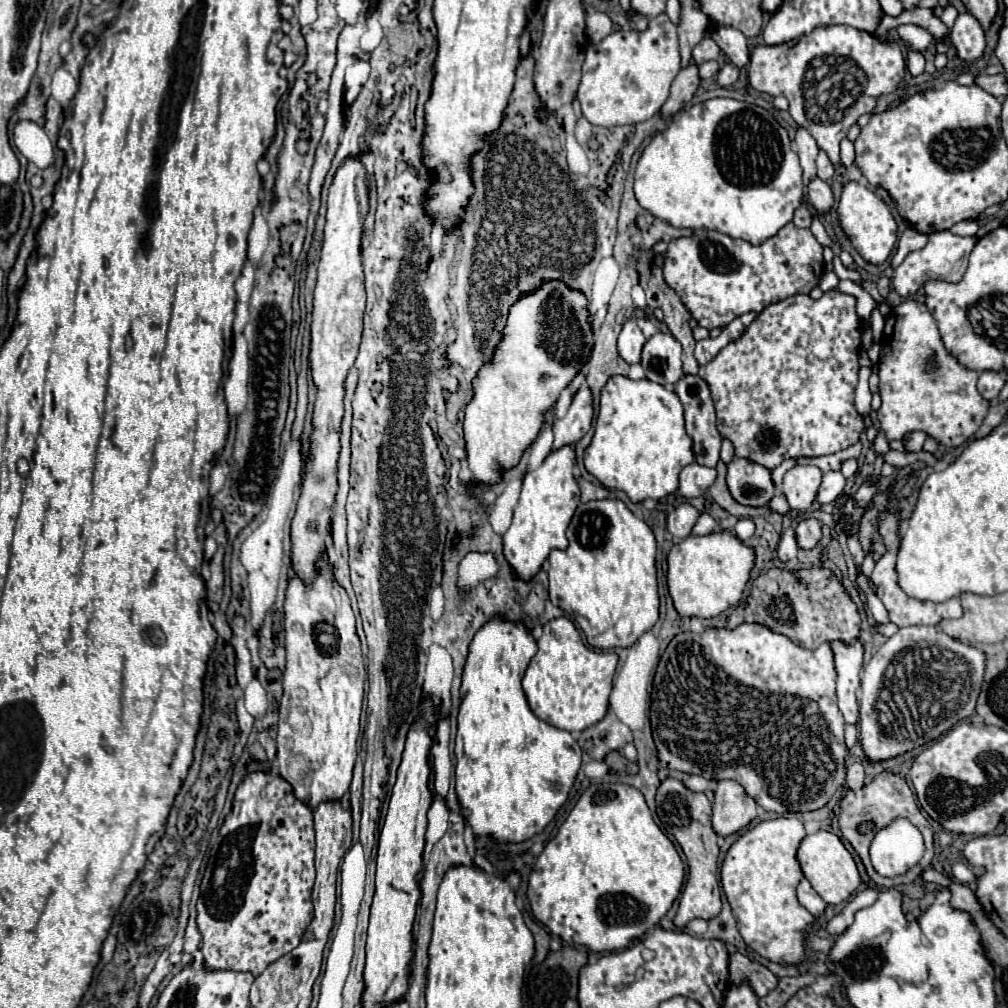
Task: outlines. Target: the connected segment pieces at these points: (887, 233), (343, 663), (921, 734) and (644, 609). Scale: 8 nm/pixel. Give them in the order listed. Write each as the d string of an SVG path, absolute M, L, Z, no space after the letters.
M848 182L844 186L844 192L842 192L842 198L838 204L838 214L840 214L840 226L844 228L852 246L858 250L858 254L866 262L882 264L890 258L894 244L898 240L898 224L888 208L888 204L880 196L876 196L870 188L862 186L858 182Z
M318 574L316 582L312 586L304 586L298 578L292 578L286 590L286 602L284 602L284 630L286 630L286 670L284 670L284 696L280 702L280 722L278 722L278 736L276 736L276 744L278 744L278 776L282 776L290 786L292 786L292 794L296 800L300 800L302 804L306 804L308 808L316 810L320 804L324 802L340 802L348 790L350 790L350 782L352 782L352 770L354 770L354 762L358 756L358 738L360 738L360 710L362 710L362 696L364 696L364 660L362 660L362 652L360 652L360 640L356 636L356 626L354 626L354 612L350 608L350 600L344 592L342 586L336 584L334 576L330 574L330 580L326 580L322 574Z
M934 626L900 628L864 668L860 688L860 742L870 760L888 760L916 746L928 744L950 730L956 722L974 714L978 686L982 684L984 654L968 644L962 644Z
M606 498L578 504L576 514L566 530L568 548L552 550L548 556L550 600L580 624L590 646L608 650L632 646L640 634L650 630L658 620L658 582L656 582L656 540L648 524L636 518L622 500Z

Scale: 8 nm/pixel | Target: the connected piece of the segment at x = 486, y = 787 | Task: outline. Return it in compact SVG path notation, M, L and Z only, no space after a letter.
M490 618L472 638L462 672L458 734L456 734L456 792L462 806L470 808L468 824L474 834L492 834L496 840L522 842L542 832L568 798L580 768L580 748L570 732L540 720L528 706L520 680L538 646L522 622Z

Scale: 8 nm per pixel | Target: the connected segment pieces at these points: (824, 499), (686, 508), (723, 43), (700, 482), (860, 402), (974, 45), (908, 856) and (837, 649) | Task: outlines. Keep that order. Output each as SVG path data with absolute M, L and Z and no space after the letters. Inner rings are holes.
M830 470L822 478L822 486L818 490L818 498L816 500L820 504L830 504L842 494L844 486L846 486L846 478L842 476L842 472L840 470Z
M682 504L678 506L674 512L668 514L668 520L666 520L666 528L672 536L676 538L688 538L692 534L692 528L694 524L698 522L700 518L700 512L690 506L690 504Z
M716 28L712 32L712 38L716 40L716 44L728 52L728 58L732 60L732 64L736 64L738 68L744 68L748 62L750 62L750 56L748 56L748 46L746 46L746 36L736 30L736 28Z
M690 464L680 472L680 488L678 492L686 498L694 498L704 494L716 478L716 468L708 468L708 466L700 466L700 464Z
M860 368L860 382L856 386L856 406L858 406L858 412L864 416L870 412L870 400L872 400L872 392L868 386L870 374L872 374L870 368Z
M968 12L956 18L950 38L952 38L952 46L956 48L958 58L964 62L974 62L984 54L984 48L986 48L984 30L978 24L978 20Z
M894 820L880 830L870 846L870 858L878 872L906 872L924 852L922 834L908 820Z
M860 640L854 646L846 646L842 642L830 642L836 658L838 670L838 708L846 720L846 724L858 722L858 698L856 690L860 688L860 672L862 672L862 658L864 648Z

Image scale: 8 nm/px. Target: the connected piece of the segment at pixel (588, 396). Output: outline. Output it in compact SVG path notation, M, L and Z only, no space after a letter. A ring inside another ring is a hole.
M582 386L574 394L566 416L556 420L554 424L554 450L566 444L576 444L590 430L590 424L594 418L592 398L594 396L588 386Z

